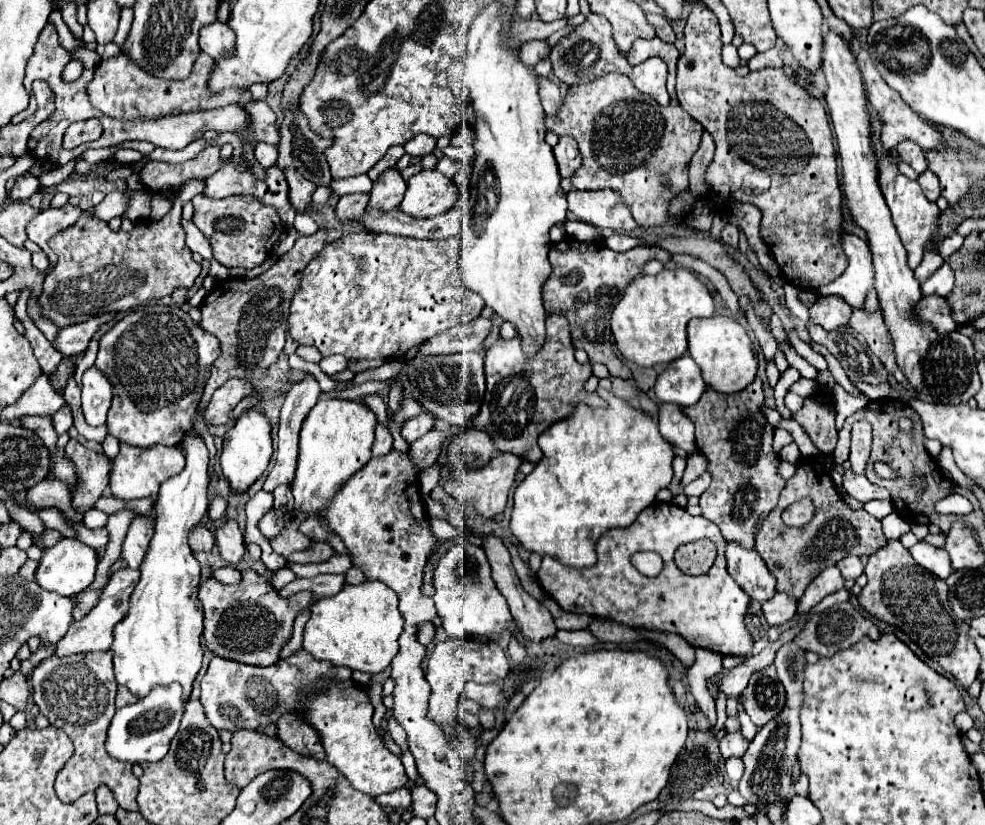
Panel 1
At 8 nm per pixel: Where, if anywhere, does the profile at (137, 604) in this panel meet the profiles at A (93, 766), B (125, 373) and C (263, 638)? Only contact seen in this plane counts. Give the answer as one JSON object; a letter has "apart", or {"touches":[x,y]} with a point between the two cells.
{"A":{"touches":[113,666]},"B":{"touches":[184,435]},"C":{"touches":[201,607]}}

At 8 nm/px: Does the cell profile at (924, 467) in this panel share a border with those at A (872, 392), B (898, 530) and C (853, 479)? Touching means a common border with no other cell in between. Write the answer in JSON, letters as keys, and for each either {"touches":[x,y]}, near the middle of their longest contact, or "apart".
{"A":{"touches":[877,399]},"B":{"touches":[903,515]},"C":{"touches":[877,485]}}

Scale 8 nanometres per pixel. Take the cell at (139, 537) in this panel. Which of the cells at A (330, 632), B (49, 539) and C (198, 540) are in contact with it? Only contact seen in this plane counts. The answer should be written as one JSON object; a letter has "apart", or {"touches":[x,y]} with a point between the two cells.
{"A":"apart","B":"apart","C":"apart"}

